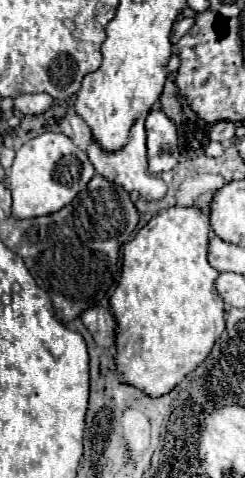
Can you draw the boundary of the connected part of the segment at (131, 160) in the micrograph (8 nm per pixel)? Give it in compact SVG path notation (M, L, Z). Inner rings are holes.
M139 118L139 120L133 124L133 128L131 128L131 132L129 132L129 142L127 142L123 148L109 152L109 150L101 148L95 140L89 140L89 142L87 142L87 156L89 156L89 160L93 162L97 174L101 174L103 178L107 178L107 180L123 186L127 192L133 192L133 190L135 190L135 192L139 192L139 196L145 198L145 200L159 200L159 198L163 198L165 192L167 192L165 182L159 180L159 178L153 180L151 174L147 172L145 120L143 120L143 118Z

